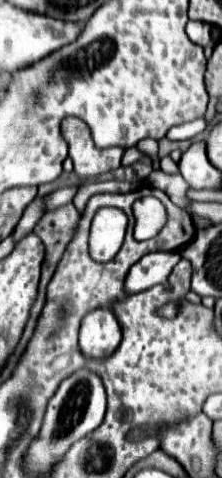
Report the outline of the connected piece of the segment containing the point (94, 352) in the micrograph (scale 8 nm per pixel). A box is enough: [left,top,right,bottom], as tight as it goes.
[80,306,122,358]

